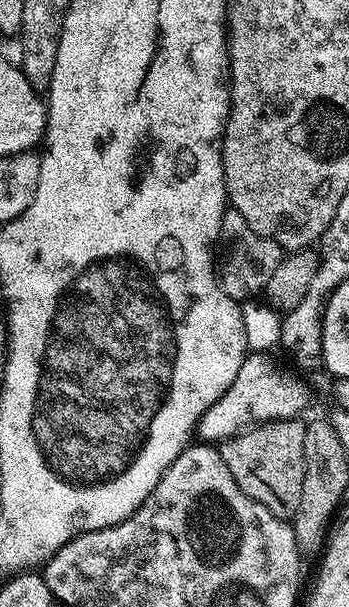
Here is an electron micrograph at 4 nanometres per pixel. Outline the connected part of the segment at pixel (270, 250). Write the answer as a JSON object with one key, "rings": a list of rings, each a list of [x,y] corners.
{"rings":[[[227,208],[223,211],[221,228],[219,229],[218,249],[223,249],[223,255],[217,258],[217,277],[220,288],[233,301],[243,304],[248,300],[255,300],[267,289],[269,279],[272,278],[277,264],[285,257],[283,247],[269,240],[269,236],[261,236],[249,228],[249,223],[241,212]]]}

